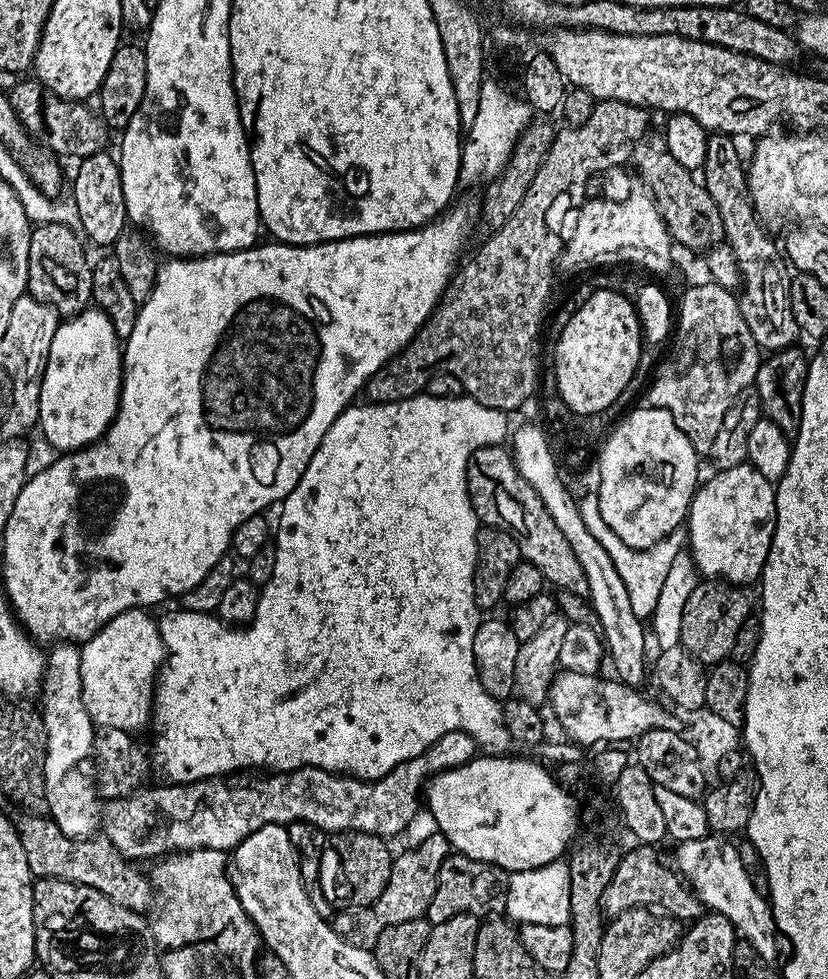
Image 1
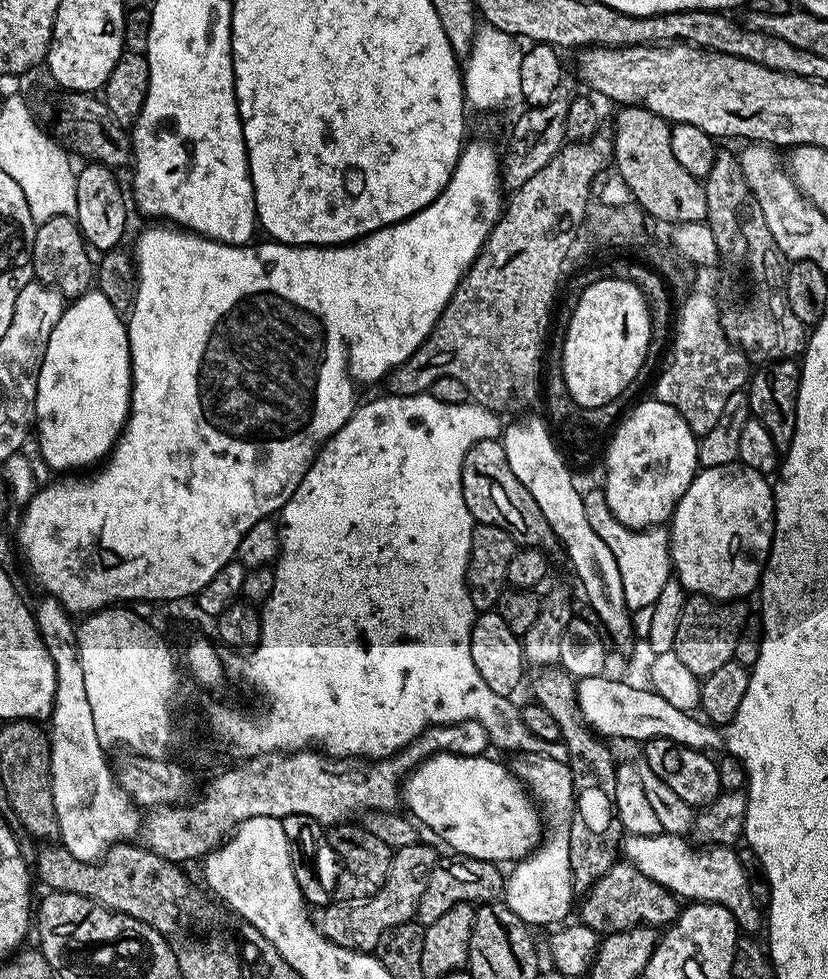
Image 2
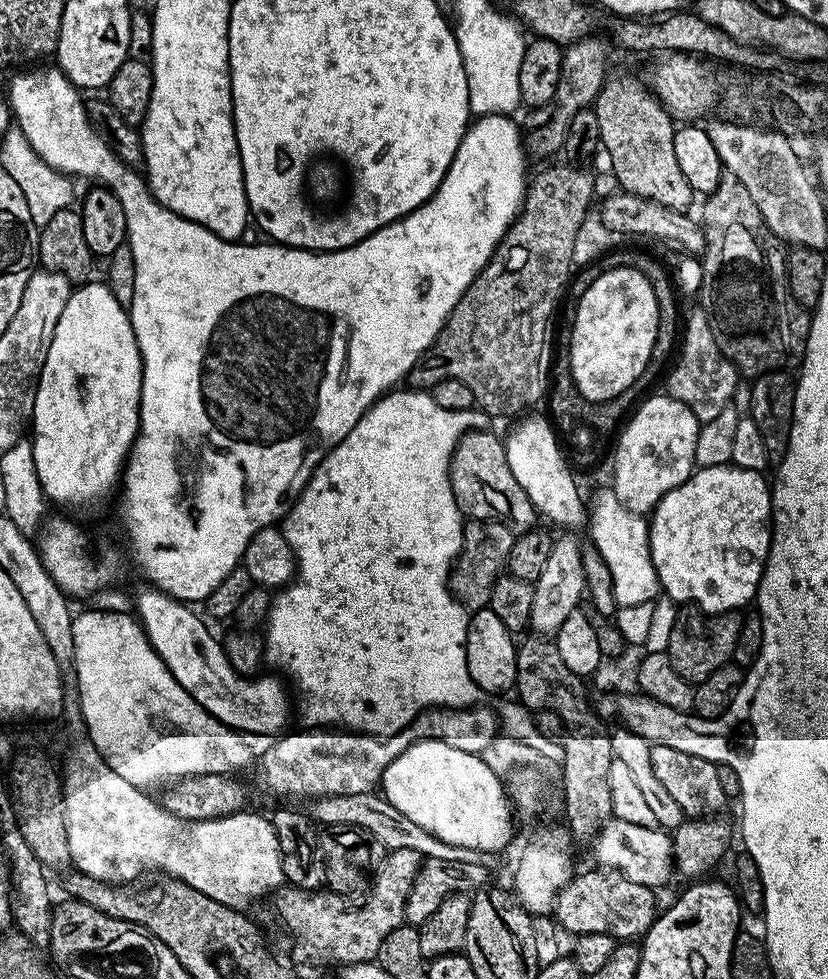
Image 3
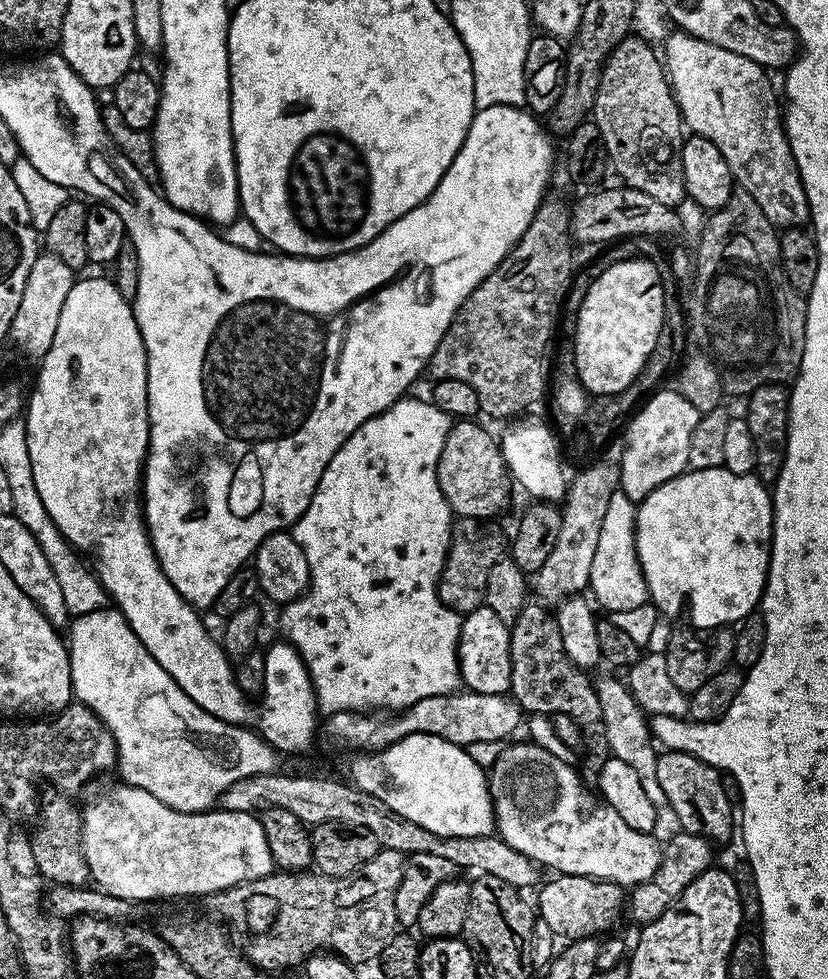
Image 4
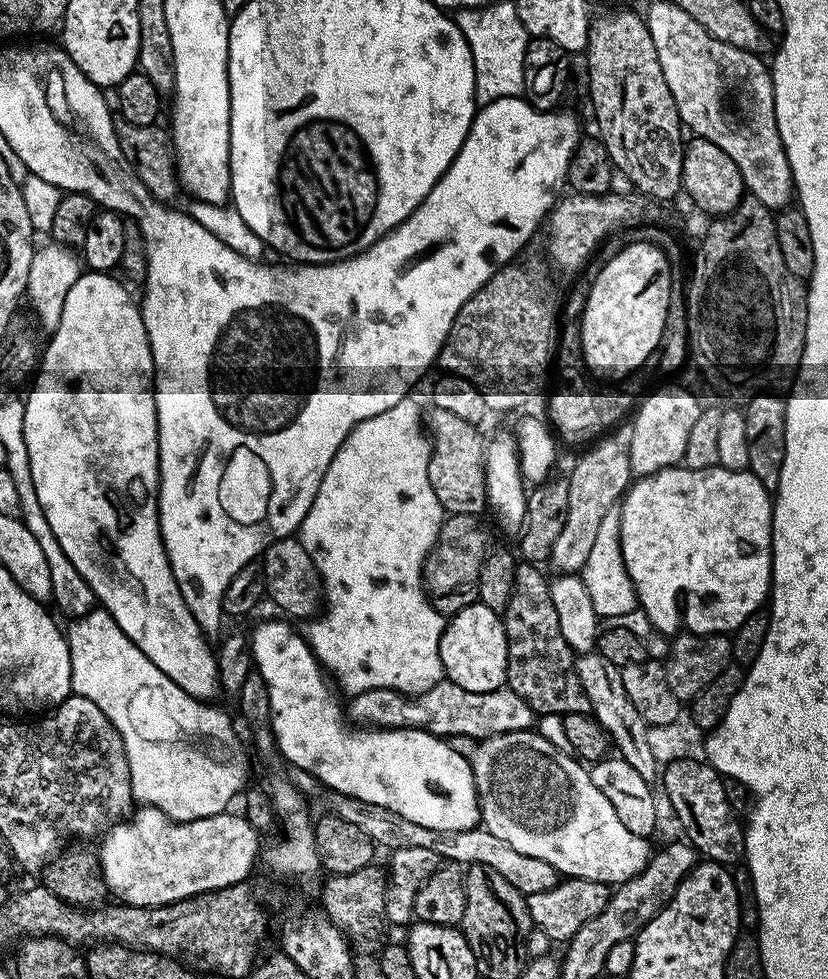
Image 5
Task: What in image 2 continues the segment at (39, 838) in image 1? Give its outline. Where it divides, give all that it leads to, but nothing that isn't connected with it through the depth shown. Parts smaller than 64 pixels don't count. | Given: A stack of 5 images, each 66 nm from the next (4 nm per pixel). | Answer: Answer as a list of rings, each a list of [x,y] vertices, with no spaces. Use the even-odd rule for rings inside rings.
[[[132,842],[113,844],[108,850],[108,855],[99,862],[82,862],[62,846],[55,846],[56,848],[44,846],[36,856],[36,864],[34,860],[34,872],[39,883],[41,880],[45,884],[45,889],[66,894],[82,894],[106,906],[112,912],[121,912],[130,918],[138,918],[138,922],[146,922],[146,926],[158,930],[166,938],[172,938],[179,928],[188,928],[192,923],[204,928],[219,918],[221,905],[199,883],[192,884],[191,878],[180,869],[183,867],[179,863],[165,860],[163,856],[154,854],[139,843],[136,843],[137,845],[128,843]]]

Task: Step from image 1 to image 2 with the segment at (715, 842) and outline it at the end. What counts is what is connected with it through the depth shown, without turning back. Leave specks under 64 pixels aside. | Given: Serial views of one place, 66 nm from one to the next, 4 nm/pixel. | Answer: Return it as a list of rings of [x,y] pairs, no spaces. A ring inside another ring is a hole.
[[[629,836],[622,840],[622,856],[646,878],[658,882],[668,889],[673,896],[688,902],[721,904],[730,910],[737,925],[745,933],[759,933],[762,928],[762,908],[752,897],[752,888],[748,884],[748,876],[740,861],[740,853],[735,847],[723,844],[697,846],[683,836]]]

